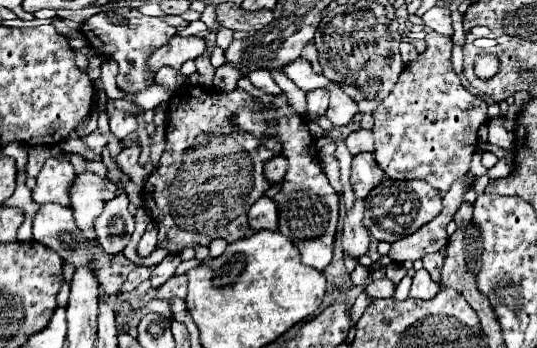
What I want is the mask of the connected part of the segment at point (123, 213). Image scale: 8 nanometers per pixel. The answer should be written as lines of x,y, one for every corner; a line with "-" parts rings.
126,194
104,202
102,214
94,220
94,230
106,254
118,254
124,250
134,232
134,218
128,212

